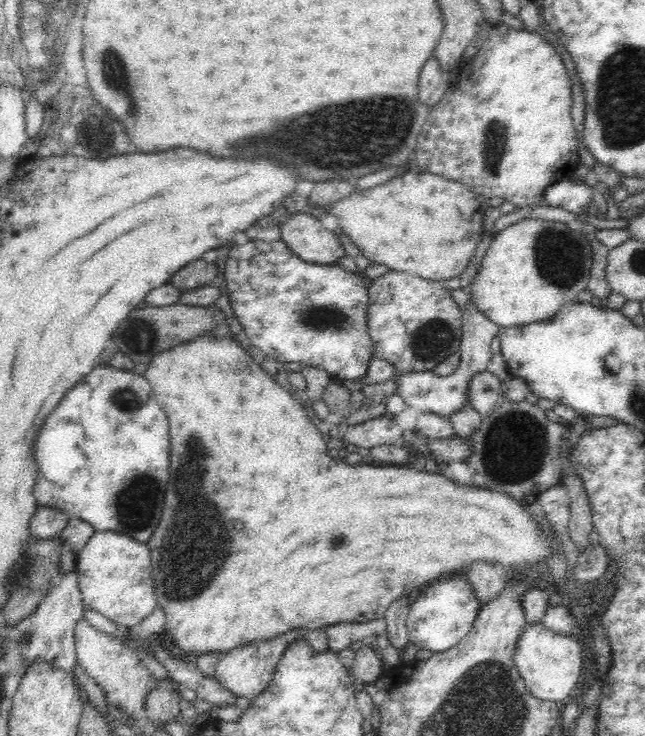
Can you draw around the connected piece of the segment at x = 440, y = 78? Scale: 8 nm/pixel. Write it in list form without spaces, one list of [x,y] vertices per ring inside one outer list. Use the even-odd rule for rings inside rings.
[[[434,57],[428,59],[420,72],[420,84],[418,84],[420,102],[430,107],[438,104],[447,89],[453,85],[453,78],[450,72],[440,69],[438,59]]]

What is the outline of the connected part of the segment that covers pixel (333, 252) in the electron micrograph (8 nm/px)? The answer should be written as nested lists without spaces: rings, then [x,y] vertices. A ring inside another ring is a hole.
[[[292,213],[278,228],[280,239],[303,262],[335,265],[345,256],[344,248],[338,241],[338,231],[326,229],[310,213]]]

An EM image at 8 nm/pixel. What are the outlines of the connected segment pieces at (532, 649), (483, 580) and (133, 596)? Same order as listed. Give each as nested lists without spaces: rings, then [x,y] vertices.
[[[526,622],[514,646],[512,661],[520,673],[528,692],[543,700],[564,704],[570,700],[582,670],[582,650],[578,639],[553,633],[541,622]]]
[[[474,564],[468,570],[468,580],[474,588],[476,599],[483,607],[487,602],[493,601],[504,588],[508,572],[504,566],[490,566],[490,564]]]
[[[114,531],[95,532],[77,554],[78,584],[86,609],[96,610],[120,628],[137,628],[157,608],[147,543]]]

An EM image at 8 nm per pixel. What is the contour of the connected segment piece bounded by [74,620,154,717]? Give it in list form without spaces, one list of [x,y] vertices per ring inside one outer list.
[[[84,620],[76,622],[74,640],[77,662],[102,687],[107,702],[124,712],[125,716],[139,717],[143,714],[146,695],[150,692],[154,679],[150,677],[151,673],[138,657],[137,651]]]

